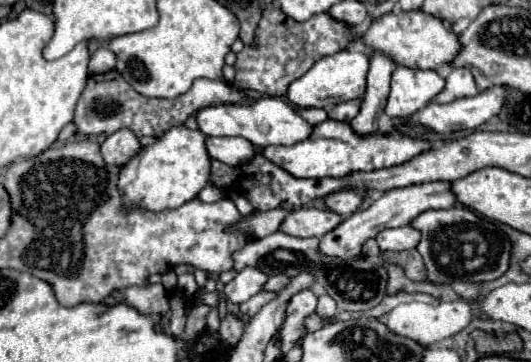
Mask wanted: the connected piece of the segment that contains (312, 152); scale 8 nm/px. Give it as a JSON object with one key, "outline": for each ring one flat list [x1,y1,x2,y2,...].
{"outline":[[327,119,319,125,315,125,313,133,309,139,289,145,289,147,265,147,263,157,275,163,277,167,285,169,293,177,345,177,353,171,373,171,373,169,383,169,383,167,393,167,401,165,421,151,427,151,431,145,425,139,411,139,407,135,401,135,393,131,391,135,377,133,377,135,367,135,361,137,353,129,349,129,349,123,345,121,333,121]]}

